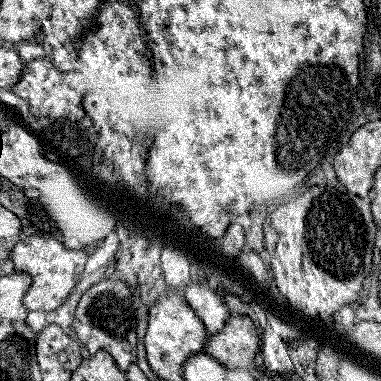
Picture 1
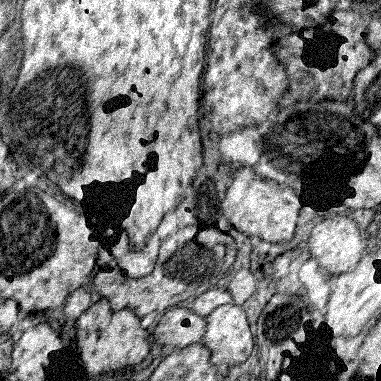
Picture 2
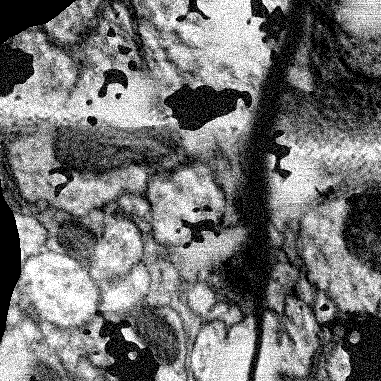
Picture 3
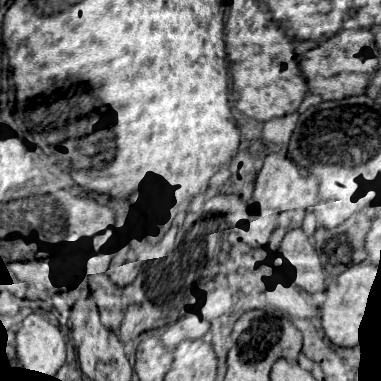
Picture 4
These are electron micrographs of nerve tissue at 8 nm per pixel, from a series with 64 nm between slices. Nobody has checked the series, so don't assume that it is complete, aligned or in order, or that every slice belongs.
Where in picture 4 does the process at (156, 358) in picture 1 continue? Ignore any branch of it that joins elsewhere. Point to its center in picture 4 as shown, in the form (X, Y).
(189, 378)

